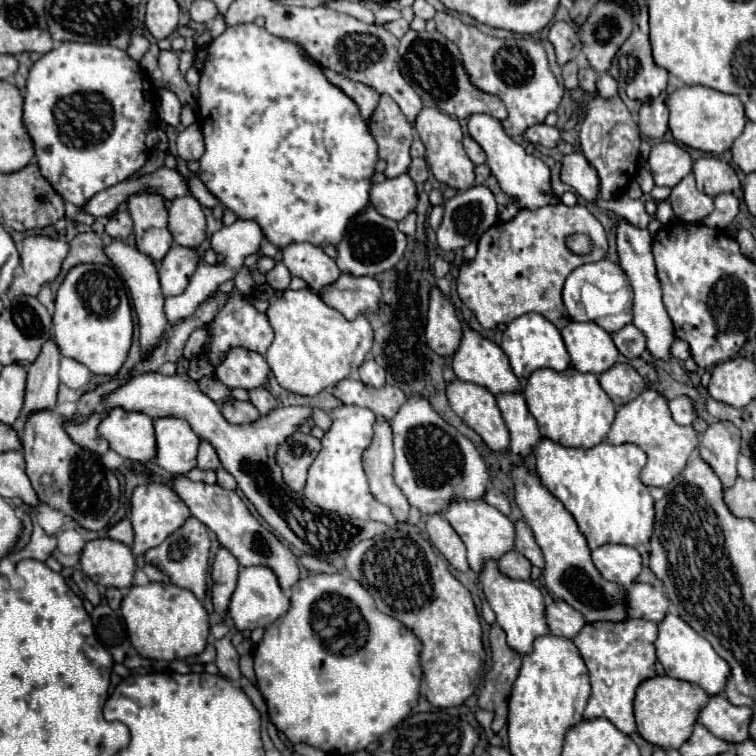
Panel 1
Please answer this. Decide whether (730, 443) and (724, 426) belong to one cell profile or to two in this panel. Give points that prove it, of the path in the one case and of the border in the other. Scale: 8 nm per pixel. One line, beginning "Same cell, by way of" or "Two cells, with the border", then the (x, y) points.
Same cell, by way of (725, 436)

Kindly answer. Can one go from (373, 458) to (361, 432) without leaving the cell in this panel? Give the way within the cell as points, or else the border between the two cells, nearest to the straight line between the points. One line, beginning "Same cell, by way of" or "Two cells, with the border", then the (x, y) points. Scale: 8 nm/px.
Two cells, with the border (377, 418), (373, 424), (371, 444), (364, 449), (362, 463), (370, 493), (380, 503), (387, 505), (391, 509), (393, 518), (396, 518), (398, 525)

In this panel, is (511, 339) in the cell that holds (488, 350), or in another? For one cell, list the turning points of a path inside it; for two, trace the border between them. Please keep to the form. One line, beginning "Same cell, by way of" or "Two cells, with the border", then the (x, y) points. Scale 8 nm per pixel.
Two cells, with the border (499, 343), (502, 351), (504, 351), (509, 359), (514, 375), (521, 380)

